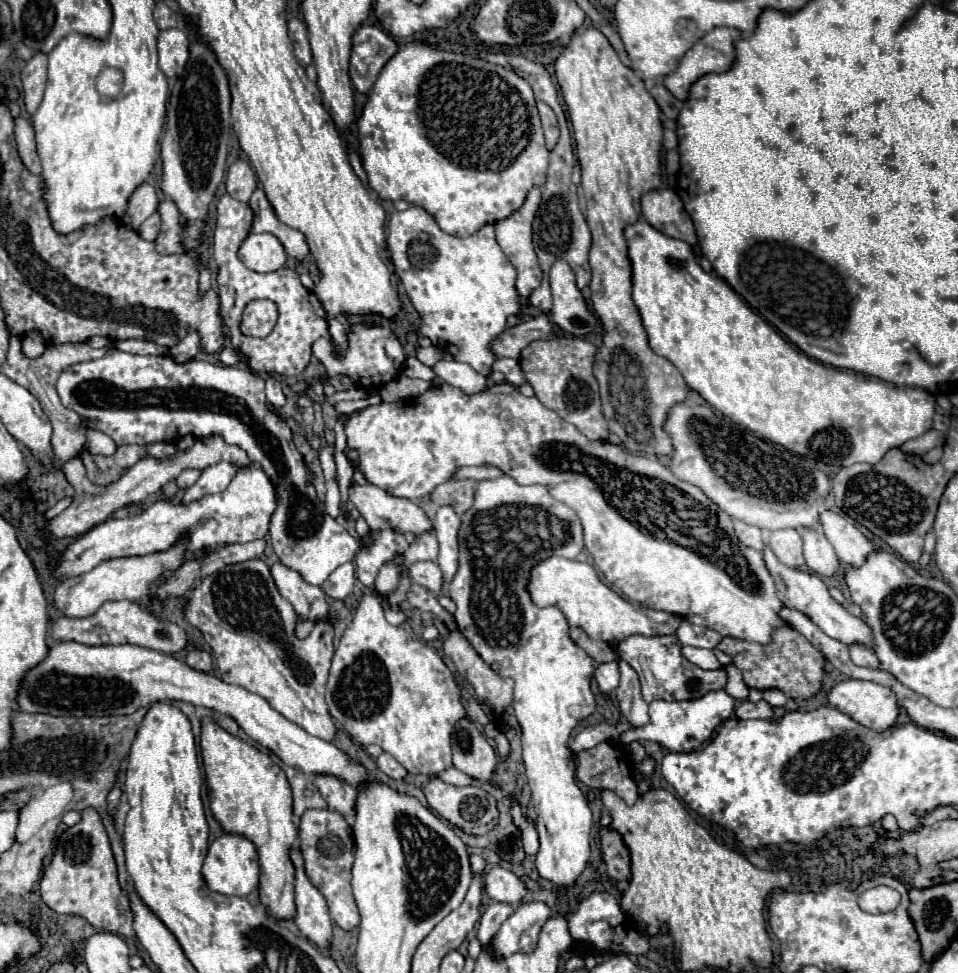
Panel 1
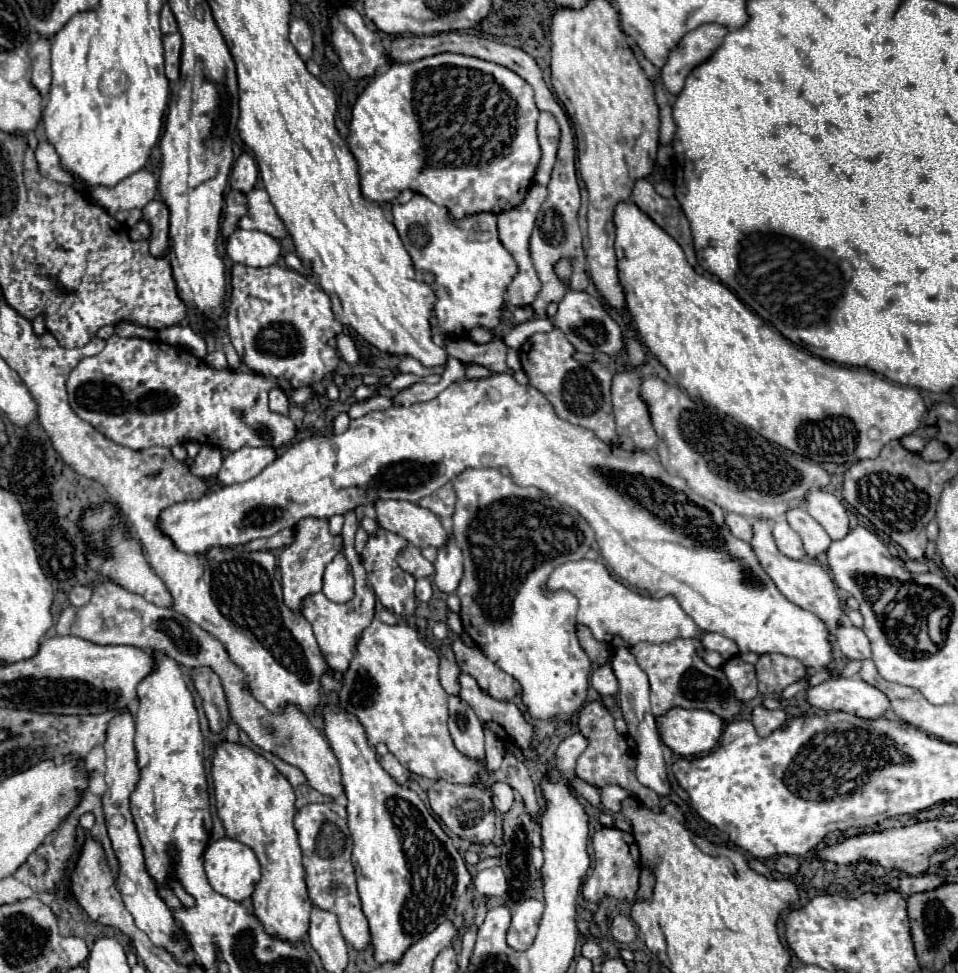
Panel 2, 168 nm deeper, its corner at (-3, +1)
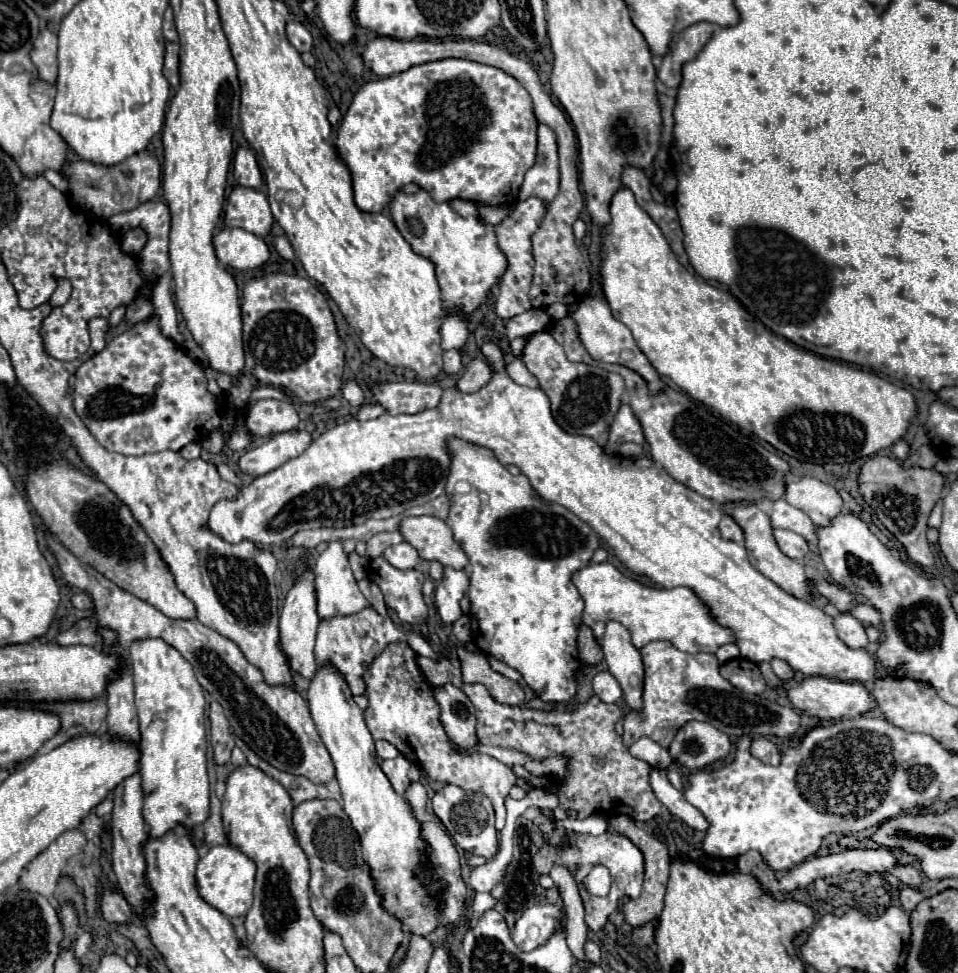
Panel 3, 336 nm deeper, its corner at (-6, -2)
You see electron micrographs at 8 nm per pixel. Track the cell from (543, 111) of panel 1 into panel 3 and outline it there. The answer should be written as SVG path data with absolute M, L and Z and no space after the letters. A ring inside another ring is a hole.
M539 125L537 131L537 159L525 173L525 181L519 189L519 199L539 197L545 207L555 199L559 191L559 165L557 165L557 141L555 133L547 125Z

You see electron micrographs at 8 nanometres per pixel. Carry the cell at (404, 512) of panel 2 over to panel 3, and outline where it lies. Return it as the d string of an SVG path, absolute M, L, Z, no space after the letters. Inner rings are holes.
M407 517L401 521L401 533L425 561L439 561L451 569L469 565L469 557L453 539L449 525L437 517Z

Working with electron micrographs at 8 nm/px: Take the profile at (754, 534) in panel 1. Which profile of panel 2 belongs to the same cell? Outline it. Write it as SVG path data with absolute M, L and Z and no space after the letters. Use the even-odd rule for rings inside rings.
M728 514L726 516L726 524L730 526L732 534L744 542L752 540L752 522L740 514Z

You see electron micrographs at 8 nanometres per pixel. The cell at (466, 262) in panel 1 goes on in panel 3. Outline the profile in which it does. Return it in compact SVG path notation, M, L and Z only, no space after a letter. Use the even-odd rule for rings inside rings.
M425 189L411 195L397 191L391 201L391 217L411 249L433 261L445 309L459 307L465 315L471 315L507 267L507 259L497 247L493 225L479 219L475 203L463 199L435 203Z

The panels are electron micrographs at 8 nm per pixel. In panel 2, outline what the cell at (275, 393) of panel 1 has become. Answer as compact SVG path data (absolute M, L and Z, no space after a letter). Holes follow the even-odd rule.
M272 388L270 390L270 410L274 412L280 412L280 414L288 414L288 396L284 394L284 390L280 388Z

